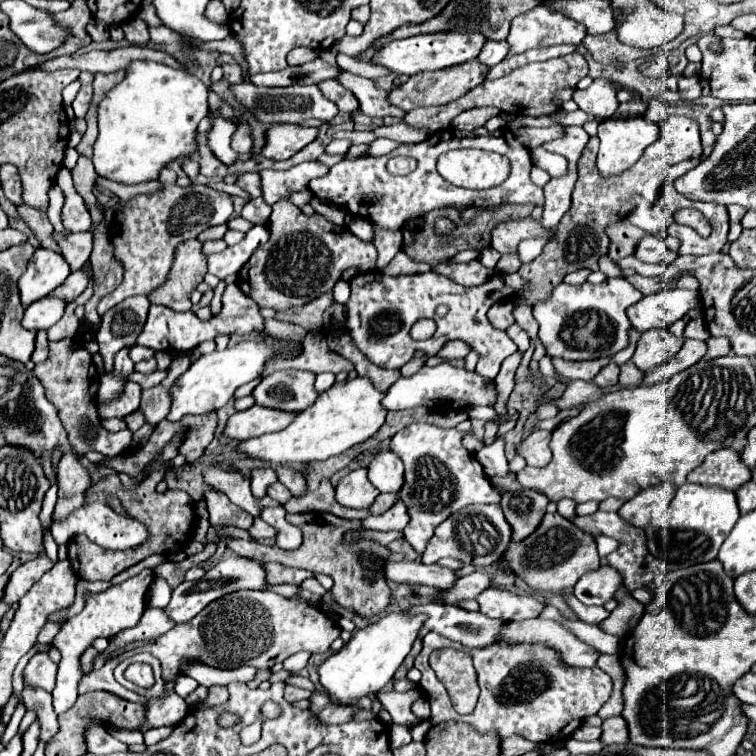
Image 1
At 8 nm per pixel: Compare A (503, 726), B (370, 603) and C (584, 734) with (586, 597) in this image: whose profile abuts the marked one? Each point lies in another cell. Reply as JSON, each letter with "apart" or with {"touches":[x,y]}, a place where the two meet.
{"A":"apart","B":"apart","C":"apart"}

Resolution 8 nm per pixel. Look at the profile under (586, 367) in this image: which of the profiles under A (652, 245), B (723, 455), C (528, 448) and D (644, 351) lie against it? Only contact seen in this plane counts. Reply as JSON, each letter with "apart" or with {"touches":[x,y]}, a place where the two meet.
{"A":"apart","B":"apart","C":"apart","D":"apart"}

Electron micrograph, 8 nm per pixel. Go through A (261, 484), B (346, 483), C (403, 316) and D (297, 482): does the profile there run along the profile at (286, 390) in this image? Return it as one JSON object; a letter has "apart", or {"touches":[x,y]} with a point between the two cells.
{"A":"apart","B":"apart","C":"apart","D":"apart"}

